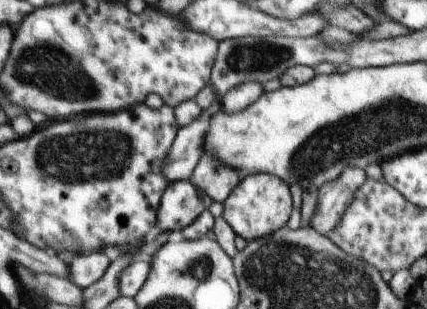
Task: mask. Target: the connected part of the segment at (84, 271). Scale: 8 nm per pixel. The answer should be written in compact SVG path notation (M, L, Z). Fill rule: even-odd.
M103 252L75 255L68 259L69 274L67 274L67 278L75 286L84 289L97 283L109 270L110 264L111 261Z

